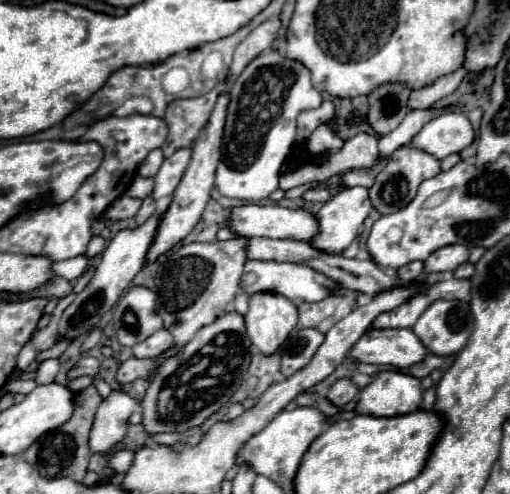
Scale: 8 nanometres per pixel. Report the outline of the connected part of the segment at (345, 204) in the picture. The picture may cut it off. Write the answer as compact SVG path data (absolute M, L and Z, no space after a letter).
M349 187L329 199L317 213L321 237L311 241L313 247L327 253L339 253L351 245L359 235L365 217L371 213L373 203L367 187Z

